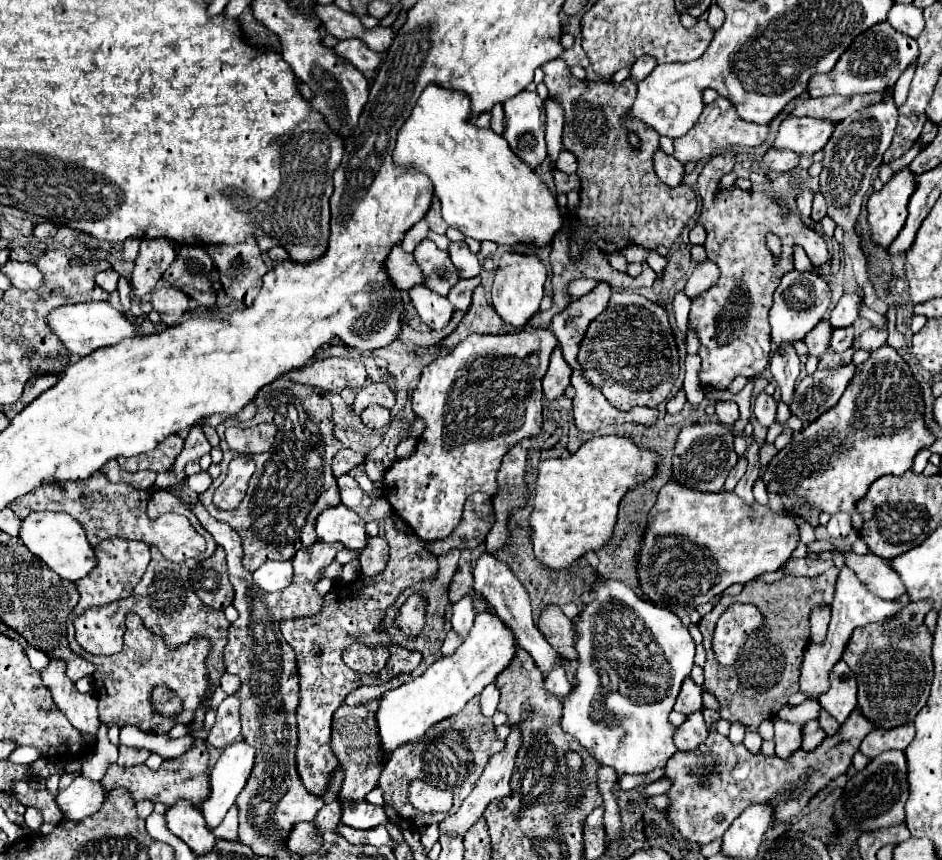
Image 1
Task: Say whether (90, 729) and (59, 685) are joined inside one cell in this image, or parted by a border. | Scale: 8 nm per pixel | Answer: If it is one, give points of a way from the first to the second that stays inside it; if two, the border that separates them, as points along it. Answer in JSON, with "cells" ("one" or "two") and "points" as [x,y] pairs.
{"cells":"one","points":[[61,697]]}

